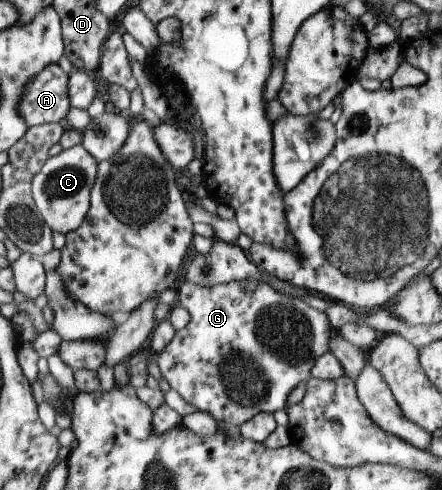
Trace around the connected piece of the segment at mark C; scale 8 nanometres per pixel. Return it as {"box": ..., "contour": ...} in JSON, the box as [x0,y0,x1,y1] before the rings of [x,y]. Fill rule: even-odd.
{"box":[31,143,97,235],"contour":[[[81,143],[50,156],[33,177],[31,181],[33,201],[51,231],[67,235],[75,231],[87,217],[87,212],[91,207],[90,193],[97,173],[96,163]]]}

